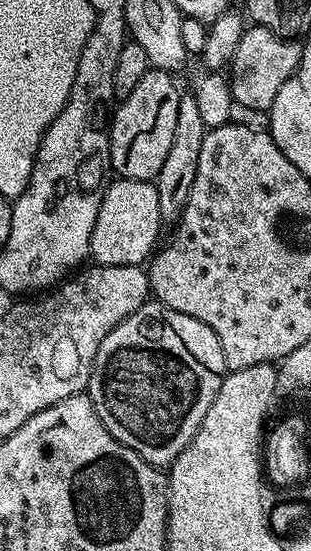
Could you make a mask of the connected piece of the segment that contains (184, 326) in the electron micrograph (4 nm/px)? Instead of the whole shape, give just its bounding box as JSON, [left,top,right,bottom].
[88,299,227,467]

